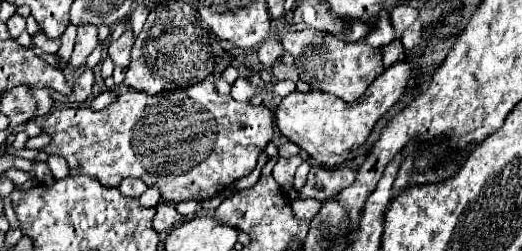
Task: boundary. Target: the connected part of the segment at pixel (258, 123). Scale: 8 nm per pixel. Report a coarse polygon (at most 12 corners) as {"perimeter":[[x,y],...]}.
{"perimeter":[[213,78],[45,118],[43,152],[105,186],[203,202],[273,140]]}

